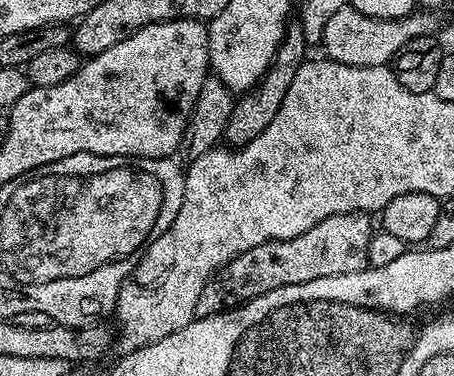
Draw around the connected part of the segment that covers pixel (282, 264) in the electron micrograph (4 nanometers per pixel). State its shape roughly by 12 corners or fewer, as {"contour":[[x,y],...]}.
{"contour":[[332,215],[239,253],[197,318],[287,285],[366,270],[374,220]]}

